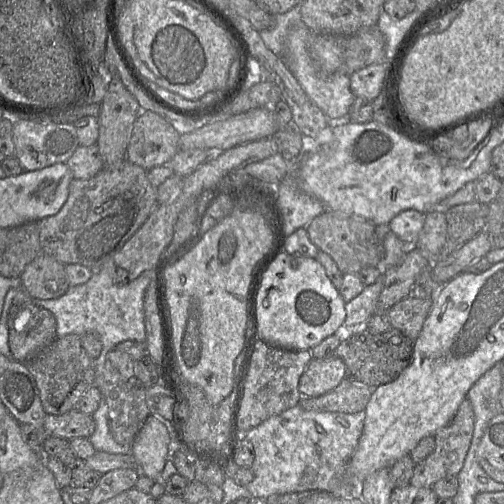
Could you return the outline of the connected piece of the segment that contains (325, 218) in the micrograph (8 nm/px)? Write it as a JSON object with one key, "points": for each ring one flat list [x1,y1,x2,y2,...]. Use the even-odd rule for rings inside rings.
{"points":[[326,210,305,228,310,241,319,251,328,254,343,274,358,274,368,267,382,268,383,239,390,231,388,225,374,225,360,217]]}

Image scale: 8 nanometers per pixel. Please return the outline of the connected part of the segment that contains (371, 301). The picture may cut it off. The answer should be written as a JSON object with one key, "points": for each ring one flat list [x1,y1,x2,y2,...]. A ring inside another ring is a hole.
{"points":[[383,276,379,277,375,283,365,286,357,297,345,304,346,318,344,324,348,332,341,337,341,340,365,331,365,323,376,313,376,306,382,289]]}

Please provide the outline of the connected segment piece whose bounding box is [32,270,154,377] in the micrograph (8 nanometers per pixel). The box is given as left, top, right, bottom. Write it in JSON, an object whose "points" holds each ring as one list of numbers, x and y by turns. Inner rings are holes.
{"points":[[153,270,144,271,127,284,115,284,108,273,94,273,84,284,70,286,68,291,57,299,32,298,33,304,50,311,56,319,57,337,69,334,83,335,96,332,100,336,102,349,94,360,95,377,101,376,108,353,124,341,146,341,144,325,144,293,151,280]]}

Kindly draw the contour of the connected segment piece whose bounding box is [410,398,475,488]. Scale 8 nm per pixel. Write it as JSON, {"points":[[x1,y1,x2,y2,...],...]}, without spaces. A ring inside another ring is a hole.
{"points":[[466,398,460,404,452,420,435,433,435,448,425,460,415,465,410,484,419,488,432,488,442,478,457,476,464,465,471,445,474,434,474,423,473,406,470,400]]}

